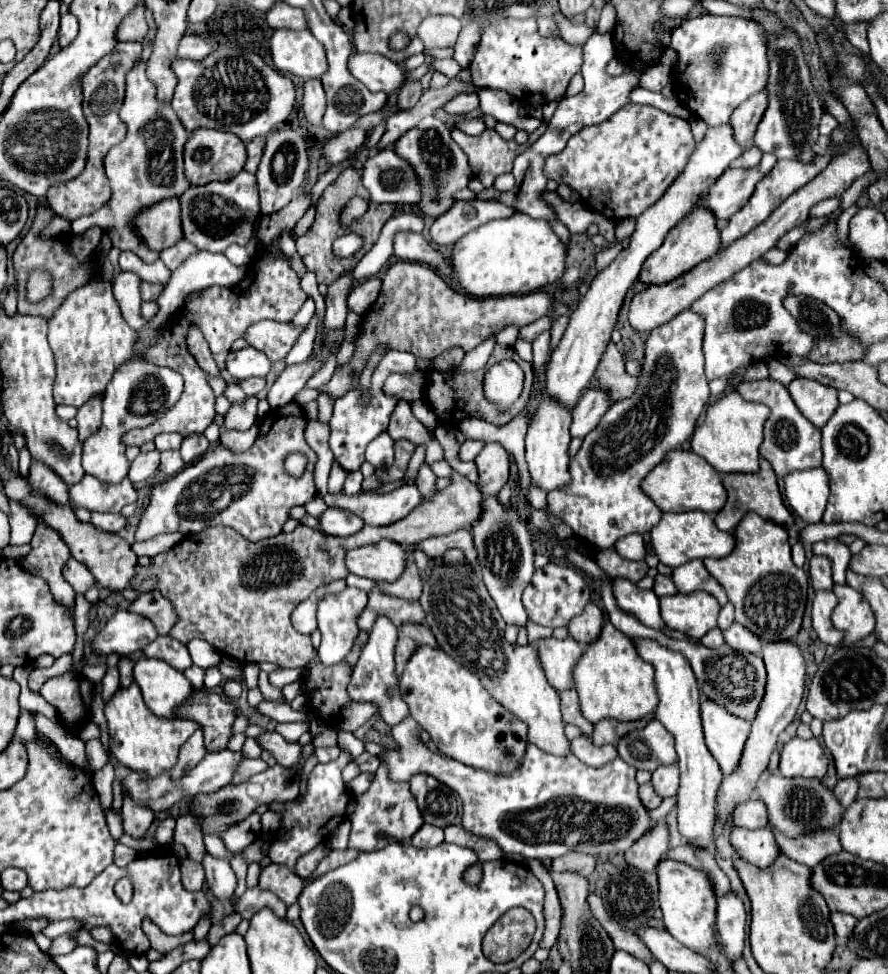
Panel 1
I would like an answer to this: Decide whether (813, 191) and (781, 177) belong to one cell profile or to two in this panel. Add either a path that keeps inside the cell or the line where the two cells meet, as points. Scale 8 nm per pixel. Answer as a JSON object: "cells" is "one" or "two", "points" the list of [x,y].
{"cells":"two","points":[[778,206],[786,198],[794,194],[796,190],[814,180],[826,167]]}

